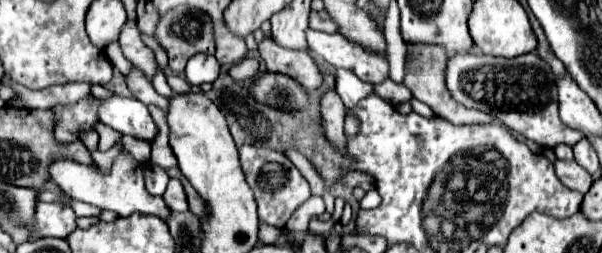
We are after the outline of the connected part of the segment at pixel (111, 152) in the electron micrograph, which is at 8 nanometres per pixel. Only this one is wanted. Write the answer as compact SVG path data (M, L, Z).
M113 146L113 148L109 148L107 152L91 152L91 158L93 158L93 162L99 166L99 170L101 172L107 172L109 168L111 168L111 162L115 160L115 156L121 152L121 148L117 148L117 146Z

